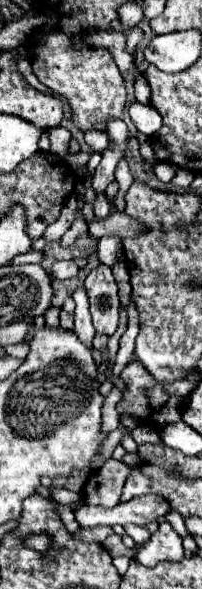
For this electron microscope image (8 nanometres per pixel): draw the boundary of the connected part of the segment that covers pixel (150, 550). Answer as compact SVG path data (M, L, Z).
M161 522L157 532L151 534L149 542L137 544L137 554L135 560L139 560L143 566L155 566L163 560L181 560L183 556L183 546L181 546L181 536L171 528L169 522Z

